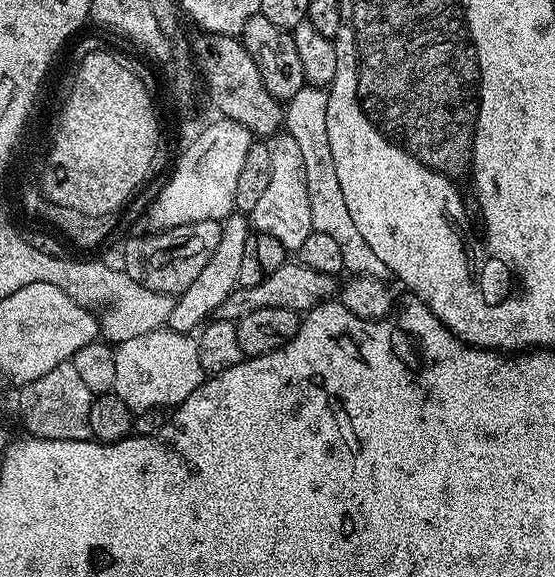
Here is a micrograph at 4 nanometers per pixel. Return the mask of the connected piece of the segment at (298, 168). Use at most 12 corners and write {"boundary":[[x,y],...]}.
{"boundary":[[271,138],[270,183],[250,215],[257,233],[299,251],[314,230],[302,150]]}

